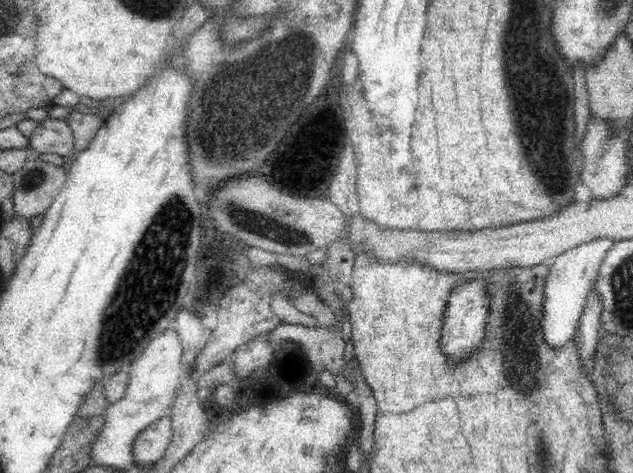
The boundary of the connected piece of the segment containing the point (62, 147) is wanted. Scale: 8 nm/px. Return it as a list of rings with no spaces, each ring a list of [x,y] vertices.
[[[46,117],[38,127],[26,128],[27,144],[40,155],[54,154],[69,163],[77,156],[74,133],[63,119]]]

